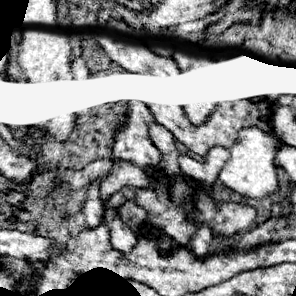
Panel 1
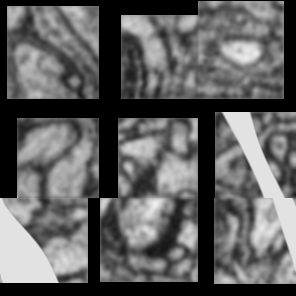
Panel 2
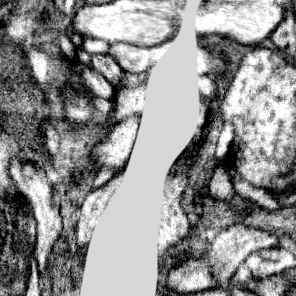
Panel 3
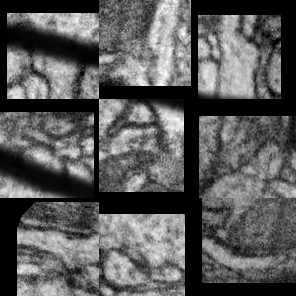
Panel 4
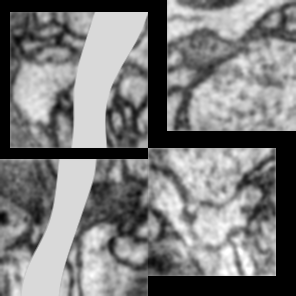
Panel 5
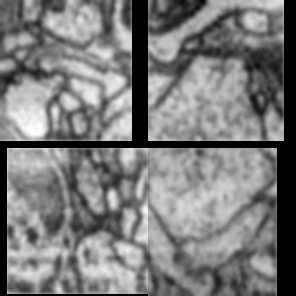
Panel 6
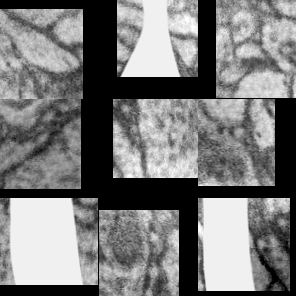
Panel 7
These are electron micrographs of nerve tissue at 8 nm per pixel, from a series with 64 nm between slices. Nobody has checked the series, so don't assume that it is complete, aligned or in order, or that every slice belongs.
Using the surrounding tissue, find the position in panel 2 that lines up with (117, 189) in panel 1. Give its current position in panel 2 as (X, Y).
(147, 255)

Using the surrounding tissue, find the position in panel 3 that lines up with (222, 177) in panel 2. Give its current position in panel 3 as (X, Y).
(27, 31)

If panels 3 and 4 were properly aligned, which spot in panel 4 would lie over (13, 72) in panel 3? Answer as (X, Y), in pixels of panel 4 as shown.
(112, 29)

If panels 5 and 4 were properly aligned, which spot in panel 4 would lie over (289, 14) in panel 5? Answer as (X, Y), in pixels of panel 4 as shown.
(143, 125)

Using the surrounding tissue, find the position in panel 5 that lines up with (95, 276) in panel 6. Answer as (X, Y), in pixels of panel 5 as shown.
(87, 269)

